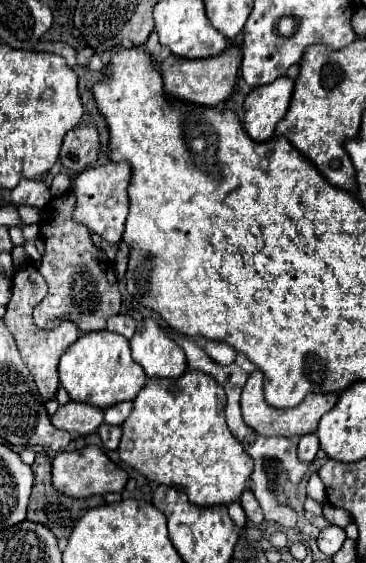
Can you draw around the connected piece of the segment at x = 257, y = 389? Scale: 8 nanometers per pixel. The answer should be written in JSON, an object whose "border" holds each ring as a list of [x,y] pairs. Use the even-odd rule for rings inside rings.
{"border":[[[254,371],[244,389],[242,389],[242,419],[246,421],[248,427],[252,427],[254,431],[258,431],[260,435],[274,435],[274,437],[300,437],[300,435],[308,435],[308,433],[316,433],[318,429],[318,421],[320,417],[330,411],[338,401],[338,393],[326,393],[326,395],[306,395],[306,399],[292,407],[292,409],[274,409],[270,405],[266,405],[264,399],[264,375],[262,371]]]}

